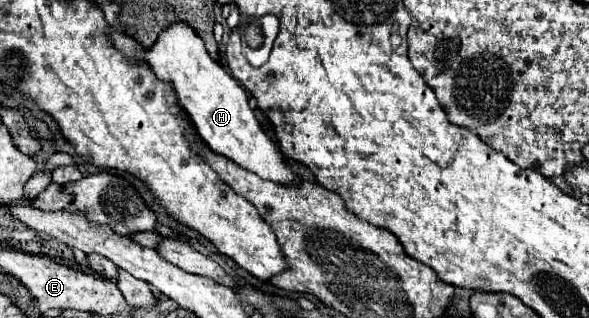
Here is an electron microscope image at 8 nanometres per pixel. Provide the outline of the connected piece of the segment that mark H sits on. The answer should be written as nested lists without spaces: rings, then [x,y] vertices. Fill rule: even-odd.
[[[188,22],[166,24],[154,46],[148,49],[146,59],[156,76],[174,86],[178,102],[192,118],[196,132],[216,154],[234,160],[238,166],[258,174],[260,178],[282,184],[296,182],[296,174],[284,164],[282,152],[264,134],[248,106],[248,92],[220,62],[210,58],[202,38],[198,38],[196,30]]]

